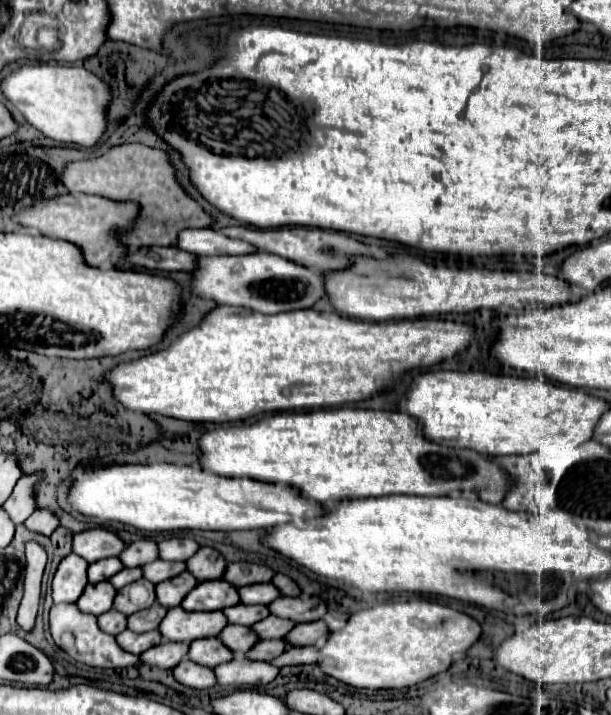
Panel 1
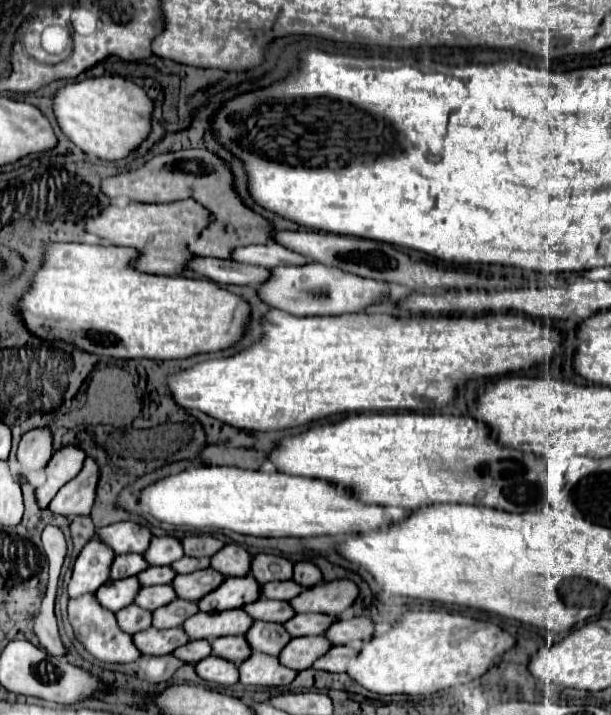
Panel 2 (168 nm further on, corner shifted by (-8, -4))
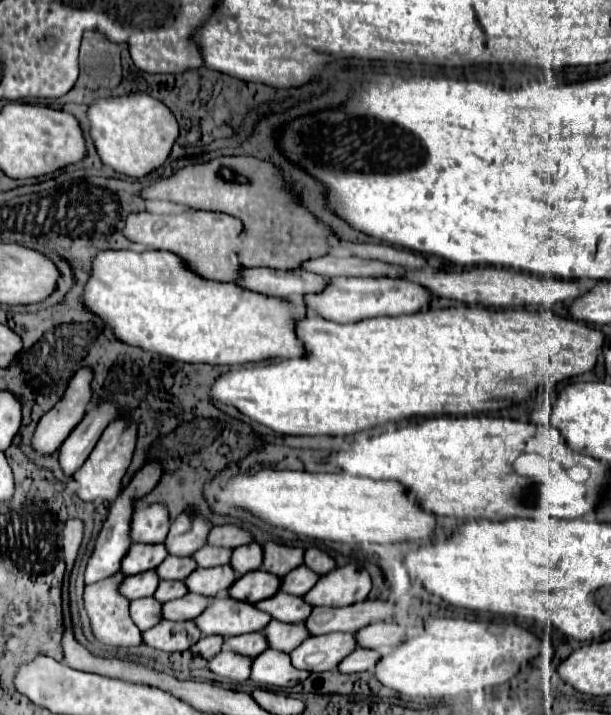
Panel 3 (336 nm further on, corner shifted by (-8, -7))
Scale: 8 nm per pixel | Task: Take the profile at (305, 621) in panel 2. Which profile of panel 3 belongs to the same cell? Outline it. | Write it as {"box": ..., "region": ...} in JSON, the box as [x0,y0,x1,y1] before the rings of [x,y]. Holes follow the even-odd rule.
{"box":[304,600,394,636],"region":[[[364,600],[346,608],[314,608],[306,618],[304,626],[310,636],[330,632],[350,632],[368,626],[370,622],[392,620],[394,604],[382,600]]]}

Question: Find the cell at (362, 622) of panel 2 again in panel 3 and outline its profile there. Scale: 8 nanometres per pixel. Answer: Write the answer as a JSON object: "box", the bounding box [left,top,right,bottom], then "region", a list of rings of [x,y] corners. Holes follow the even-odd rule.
{"box":[356,622,404,650],"region":[[[374,622],[356,632],[356,642],[360,648],[372,650],[390,650],[400,644],[404,638],[404,628],[394,622]]]}

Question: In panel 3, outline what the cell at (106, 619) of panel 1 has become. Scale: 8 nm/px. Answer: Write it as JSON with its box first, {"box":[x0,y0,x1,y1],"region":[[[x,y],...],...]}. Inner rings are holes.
{"box":[130,596,162,632],"region":[[[152,596],[150,598],[140,598],[140,600],[132,600],[130,602],[130,618],[144,632],[144,630],[156,626],[162,620],[162,606]]]}

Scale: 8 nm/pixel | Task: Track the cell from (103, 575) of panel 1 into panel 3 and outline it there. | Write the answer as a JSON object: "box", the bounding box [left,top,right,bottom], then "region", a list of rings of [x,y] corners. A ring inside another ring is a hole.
{"box":[120,544,168,576],"region":[[[132,544],[128,554],[122,560],[122,568],[120,572],[124,576],[134,576],[146,570],[154,570],[160,562],[164,562],[164,558],[168,556],[164,544]]]}

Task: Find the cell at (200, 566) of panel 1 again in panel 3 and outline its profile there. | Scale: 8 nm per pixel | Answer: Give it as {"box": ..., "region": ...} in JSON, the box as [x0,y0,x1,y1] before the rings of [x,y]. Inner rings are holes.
{"box":[230,544,262,576],"region":[[[248,544],[248,546],[238,546],[232,550],[230,566],[238,576],[258,570],[262,566],[262,546],[260,544]]]}

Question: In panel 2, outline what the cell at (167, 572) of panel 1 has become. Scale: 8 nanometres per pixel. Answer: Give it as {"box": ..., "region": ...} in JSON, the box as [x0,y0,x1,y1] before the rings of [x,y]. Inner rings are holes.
{"box":[172,557,210,573],"region":[[[182,557],[178,559],[172,567],[178,571],[178,573],[192,573],[192,571],[198,571],[198,569],[206,569],[210,565],[210,557]]]}

